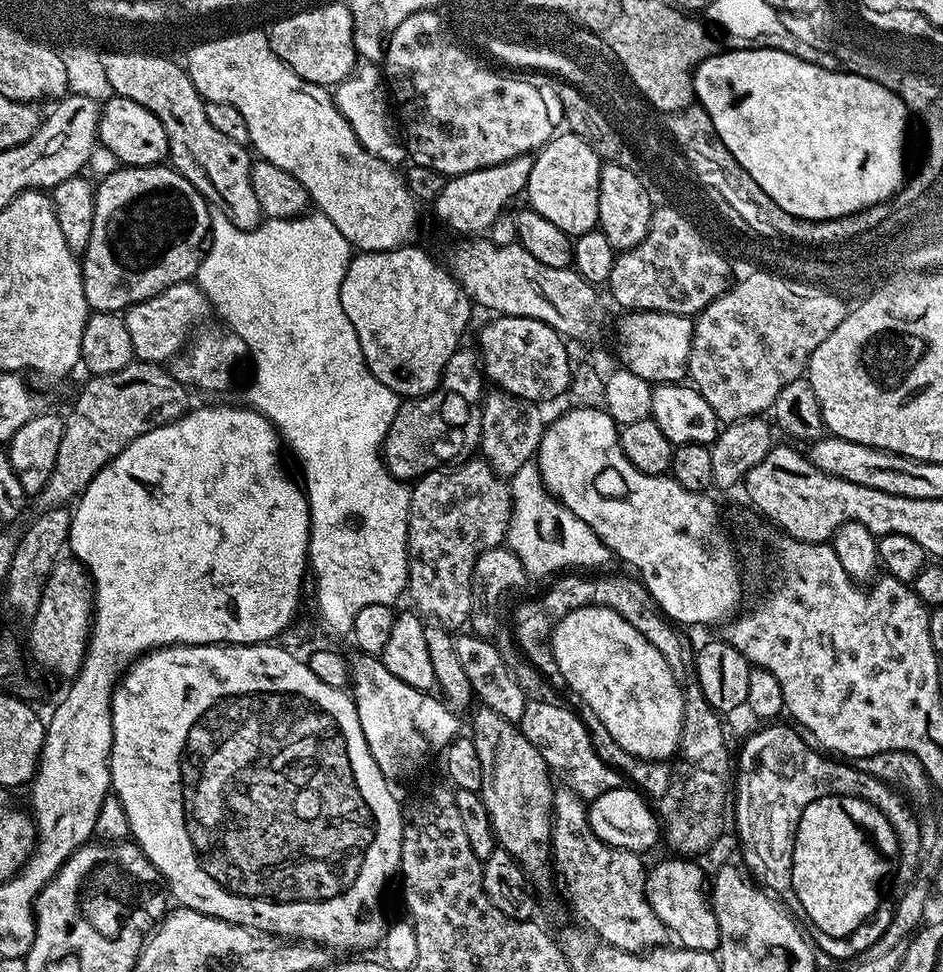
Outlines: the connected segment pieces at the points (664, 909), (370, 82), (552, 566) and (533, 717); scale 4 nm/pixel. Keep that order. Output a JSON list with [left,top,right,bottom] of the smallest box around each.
[[644,858,720,953],[335,63,407,166],[506,462,610,577],[518,700,622,802]]

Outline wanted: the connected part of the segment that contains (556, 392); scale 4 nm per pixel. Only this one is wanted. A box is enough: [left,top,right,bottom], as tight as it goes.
[478,315,574,402]

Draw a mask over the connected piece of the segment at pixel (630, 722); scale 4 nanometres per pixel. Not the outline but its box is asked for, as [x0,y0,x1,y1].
[552,606,684,761]

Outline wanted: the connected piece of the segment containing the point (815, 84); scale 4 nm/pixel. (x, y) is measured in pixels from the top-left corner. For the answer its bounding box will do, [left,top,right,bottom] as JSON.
[694,46,910,220]

